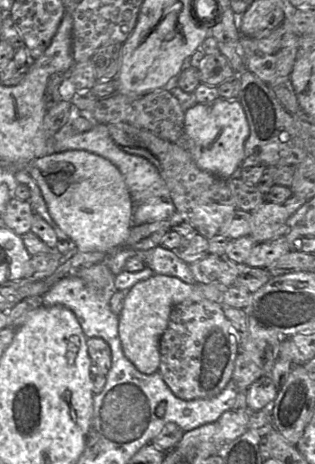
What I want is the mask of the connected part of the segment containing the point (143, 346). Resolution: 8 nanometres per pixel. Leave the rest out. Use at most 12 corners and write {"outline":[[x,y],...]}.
{"outline":[[155,274],[128,290],[118,319],[126,358],[159,372],[160,340],[182,302],[222,303],[220,282]]}

